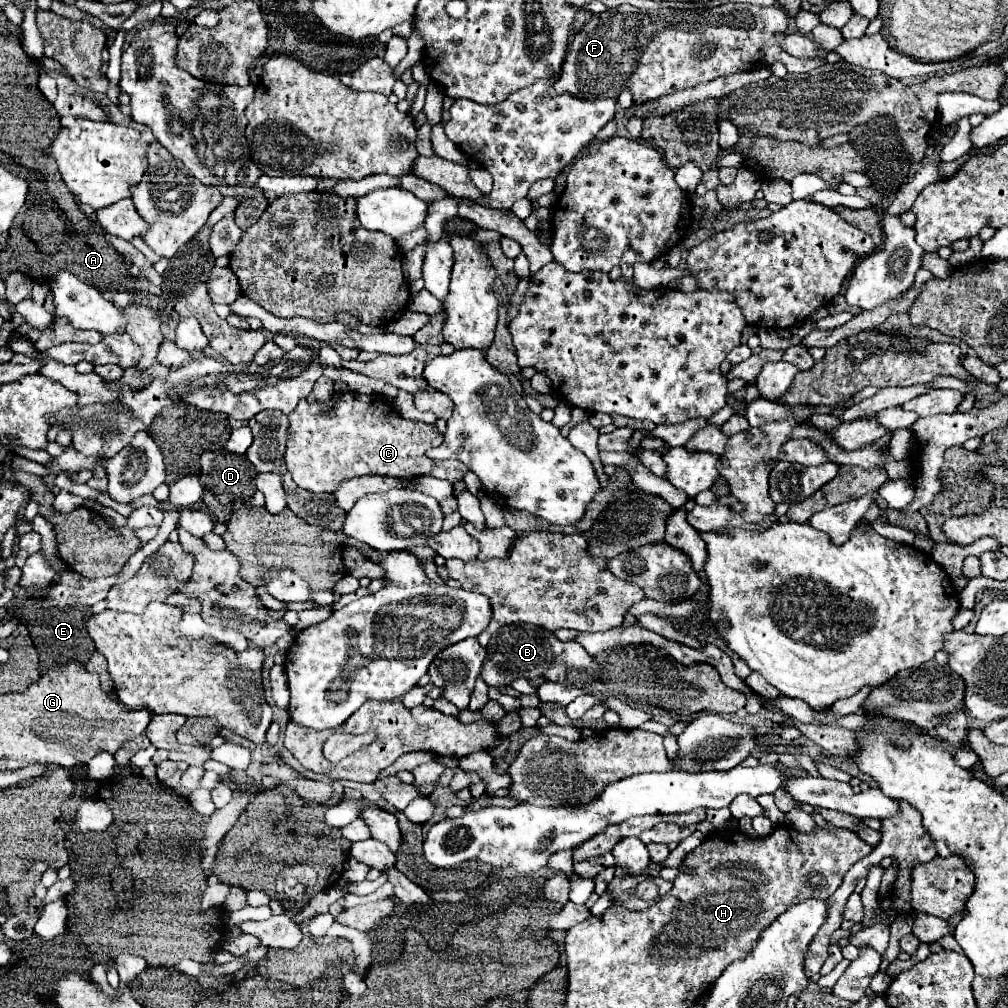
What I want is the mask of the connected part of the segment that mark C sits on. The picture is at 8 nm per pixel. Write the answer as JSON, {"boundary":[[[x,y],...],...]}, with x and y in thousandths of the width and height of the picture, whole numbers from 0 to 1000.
{"boundary":[[[344,389],[337,391],[337,394],[332,390],[324,398],[299,397],[287,411],[287,419],[285,446],[281,456],[291,472],[291,478],[311,490],[330,488],[340,476],[362,470],[390,472],[398,478],[430,472],[451,482],[465,468],[465,464],[455,456],[434,458],[424,454],[422,446],[438,440],[439,431],[432,421],[398,415],[380,391],[360,393]]]}

